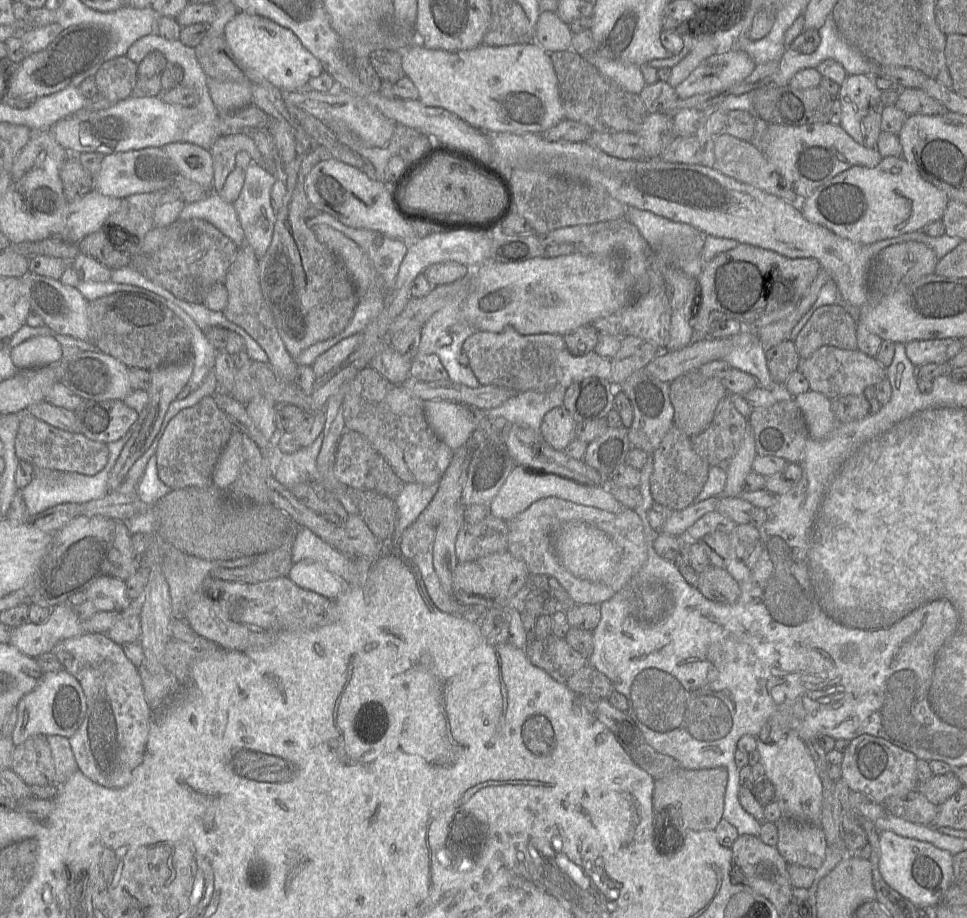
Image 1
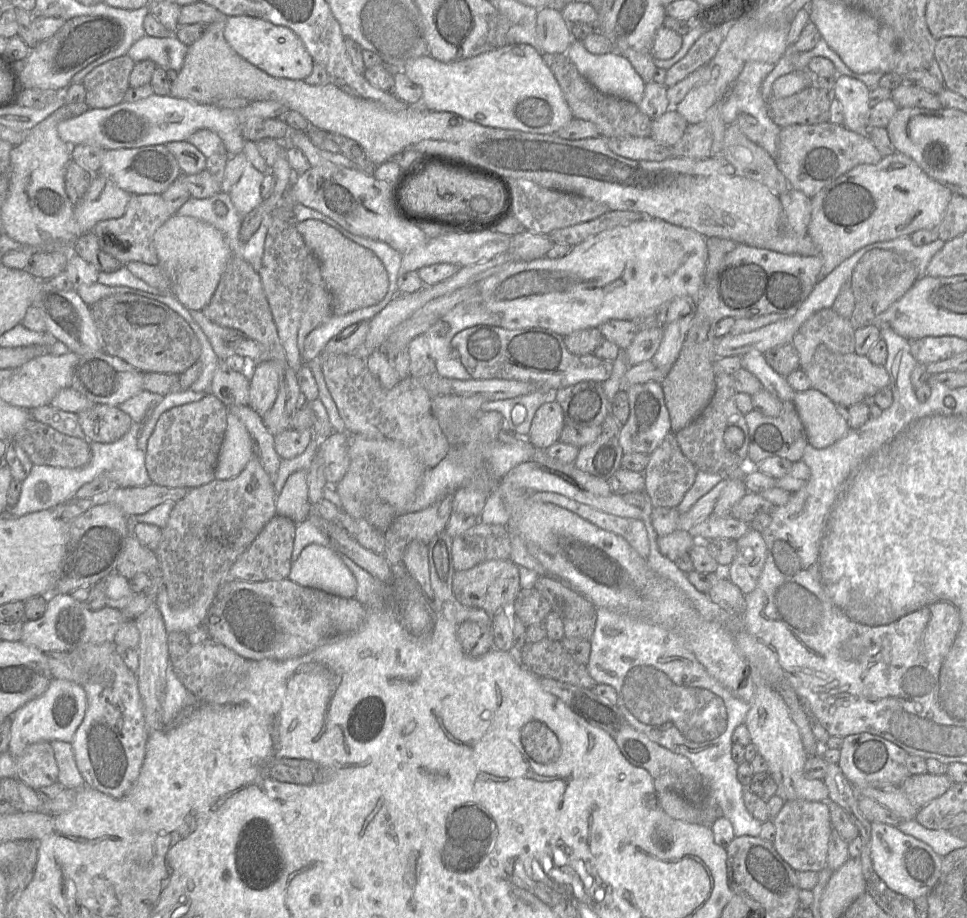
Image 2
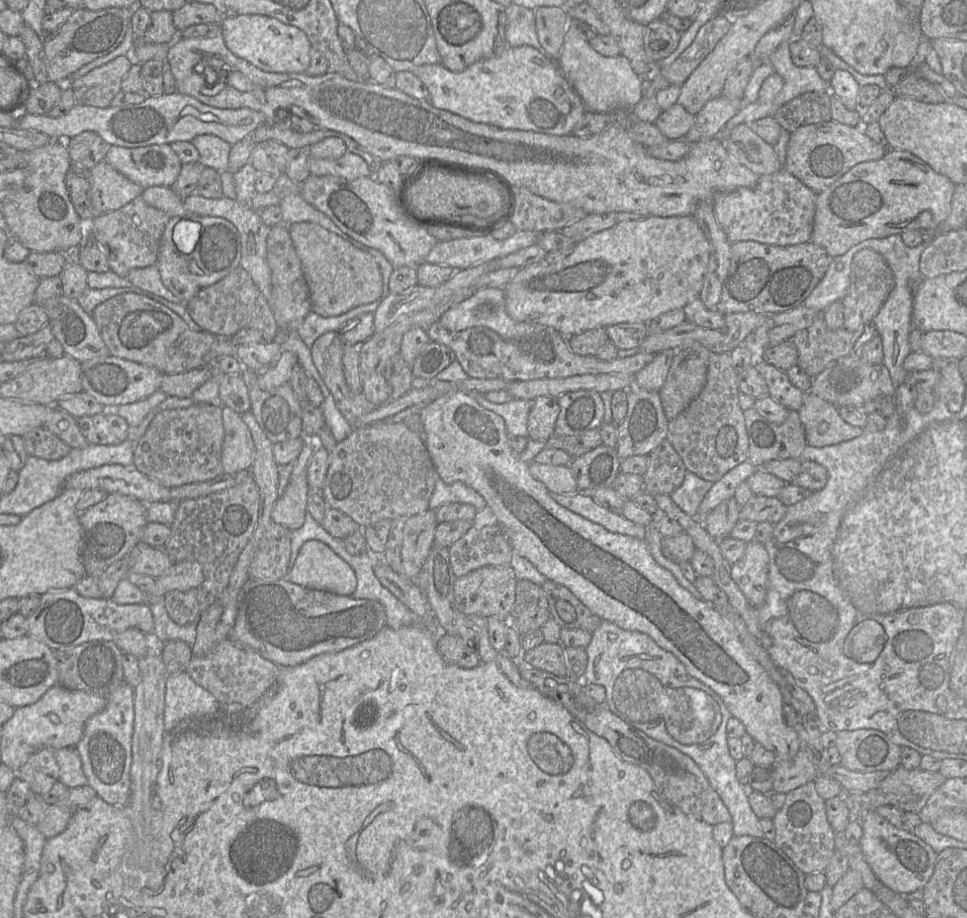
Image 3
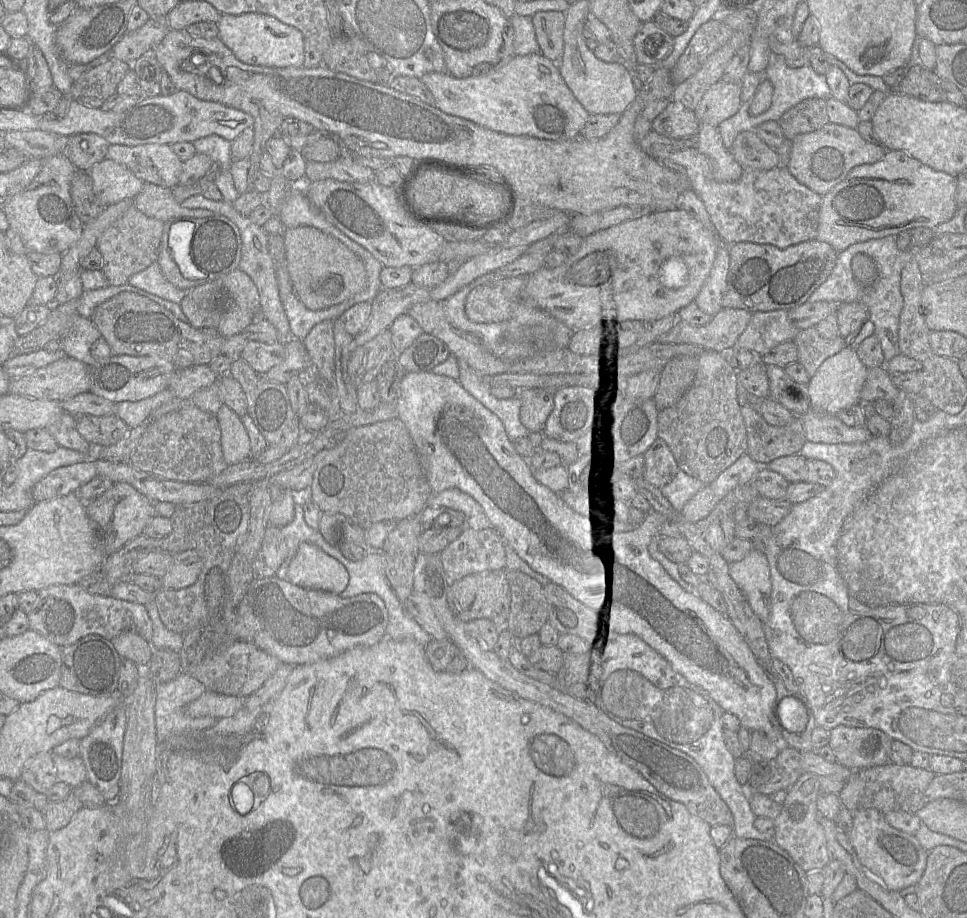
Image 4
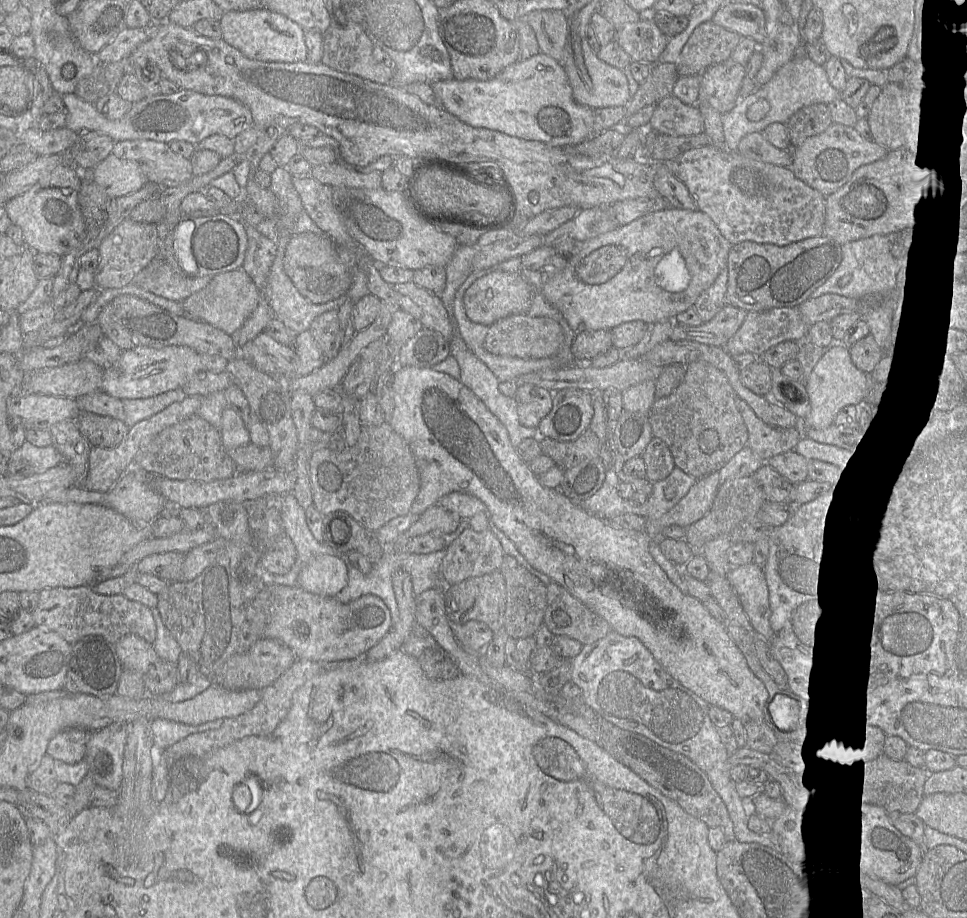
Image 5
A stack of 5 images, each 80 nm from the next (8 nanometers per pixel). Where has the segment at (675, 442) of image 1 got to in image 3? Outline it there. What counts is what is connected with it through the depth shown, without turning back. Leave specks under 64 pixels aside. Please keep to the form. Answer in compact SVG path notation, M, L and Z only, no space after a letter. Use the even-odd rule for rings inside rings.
M664 440L657 448L648 455L648 466L643 475L644 491L652 496L658 494L670 495L674 490L683 483L687 470L676 453L671 443Z

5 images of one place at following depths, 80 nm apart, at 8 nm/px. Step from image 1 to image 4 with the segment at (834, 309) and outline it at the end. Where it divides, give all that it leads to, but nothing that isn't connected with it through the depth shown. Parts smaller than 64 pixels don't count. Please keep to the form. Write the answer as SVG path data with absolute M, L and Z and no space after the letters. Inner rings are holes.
M815 327L800 331L793 341L798 349L797 361L805 368L810 378L827 358L846 347L841 336L825 339L819 335Z

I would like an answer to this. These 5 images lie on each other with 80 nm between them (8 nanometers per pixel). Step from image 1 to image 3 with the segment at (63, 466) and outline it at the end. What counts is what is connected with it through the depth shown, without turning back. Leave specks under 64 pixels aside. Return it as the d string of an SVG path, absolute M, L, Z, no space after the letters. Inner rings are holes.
M44 426L33 429L22 438L29 456L48 461L60 460L73 449Z

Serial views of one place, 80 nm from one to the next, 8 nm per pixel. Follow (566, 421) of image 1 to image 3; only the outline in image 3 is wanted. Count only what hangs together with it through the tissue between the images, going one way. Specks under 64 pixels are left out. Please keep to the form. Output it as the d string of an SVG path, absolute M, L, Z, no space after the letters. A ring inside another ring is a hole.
M541 396L532 400L527 418L527 438L546 442L554 434L560 407L556 398Z

